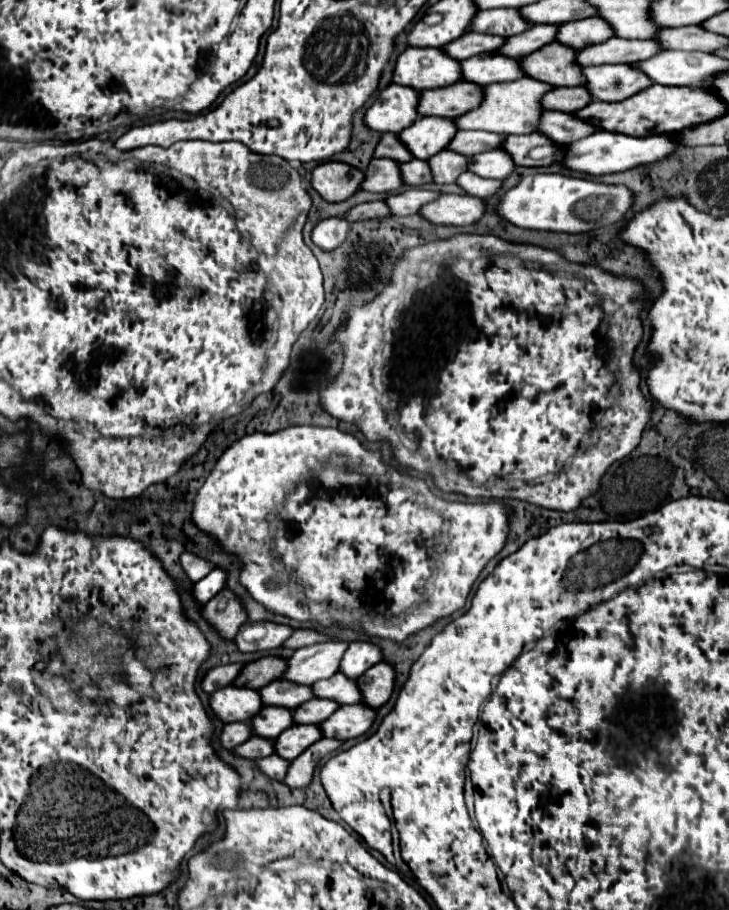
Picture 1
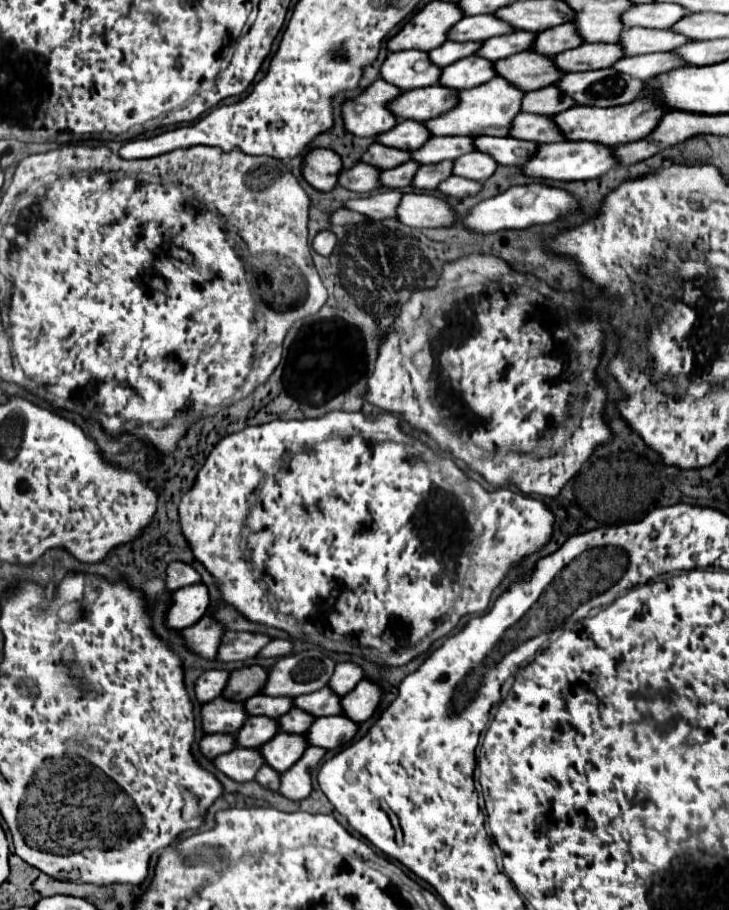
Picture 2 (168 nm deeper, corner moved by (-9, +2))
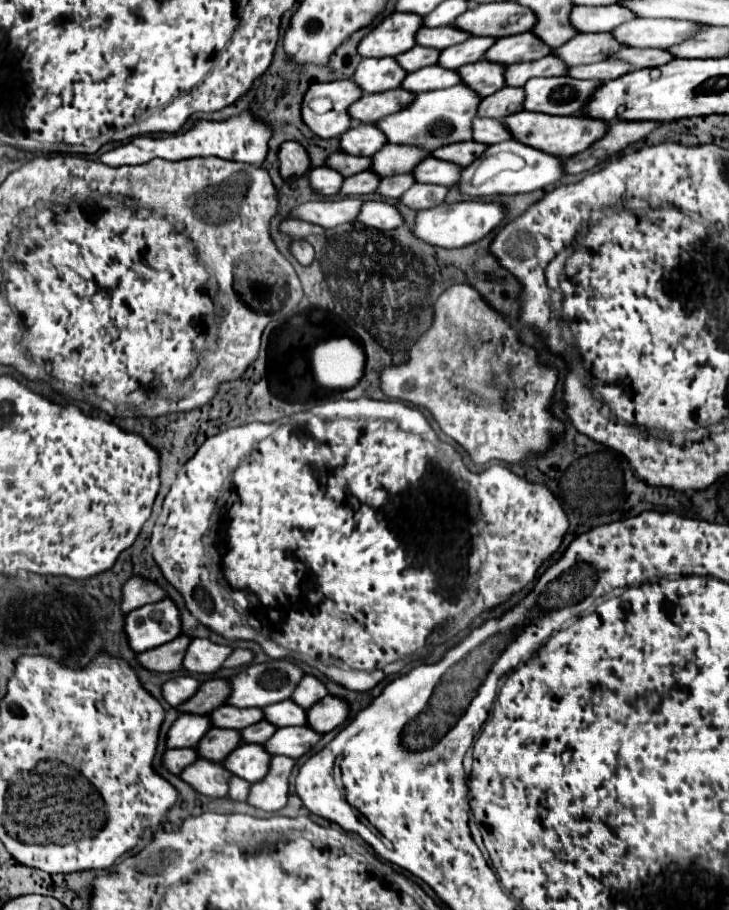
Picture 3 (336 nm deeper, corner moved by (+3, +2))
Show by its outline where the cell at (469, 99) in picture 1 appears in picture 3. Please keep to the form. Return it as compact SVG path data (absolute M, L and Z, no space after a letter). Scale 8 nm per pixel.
M391 89L375 95L365 95L365 99L355 101L349 107L349 115L361 123L377 123L387 115L395 115L415 99L415 93L405 89Z

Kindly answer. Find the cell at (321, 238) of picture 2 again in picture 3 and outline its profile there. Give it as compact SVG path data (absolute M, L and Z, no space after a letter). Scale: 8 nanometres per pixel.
M305 239L293 241L293 243L291 243L291 253L293 253L293 257L295 257L301 265L309 265L309 263L313 261L313 247L311 247Z

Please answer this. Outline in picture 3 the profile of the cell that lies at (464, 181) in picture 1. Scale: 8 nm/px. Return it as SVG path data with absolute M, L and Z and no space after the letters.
M415 183L403 197L401 201L405 205L409 205L411 209L431 209L443 203L445 195L447 195L447 187L443 185L429 185L429 183Z

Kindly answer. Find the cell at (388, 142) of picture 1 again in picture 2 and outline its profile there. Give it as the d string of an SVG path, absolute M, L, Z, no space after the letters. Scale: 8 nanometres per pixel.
M373 143L373 145L361 155L361 161L367 163L367 165L377 167L377 169L381 169L381 171L385 171L385 169L393 169L393 167L409 161L409 151L391 149L391 147Z

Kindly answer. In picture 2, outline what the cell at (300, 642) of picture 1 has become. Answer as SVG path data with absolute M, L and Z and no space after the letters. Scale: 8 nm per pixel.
M273 639L269 641L257 657L283 657L283 655L289 655L293 649L293 643L287 641L287 639Z

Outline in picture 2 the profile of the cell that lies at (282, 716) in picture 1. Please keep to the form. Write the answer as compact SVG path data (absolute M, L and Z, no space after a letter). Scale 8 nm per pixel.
M247 719L243 727L235 733L237 747L261 747L277 733L277 721L273 719Z

